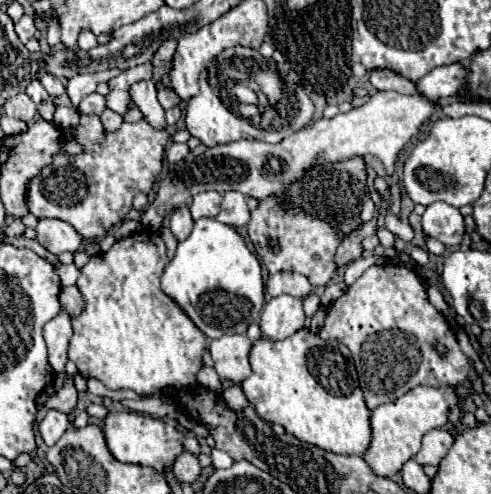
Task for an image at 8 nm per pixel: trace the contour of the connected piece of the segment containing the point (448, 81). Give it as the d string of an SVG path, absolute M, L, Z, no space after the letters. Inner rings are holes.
M462 63L442 65L418 81L418 93L426 95L432 101L438 101L440 97L452 97L464 89L466 77L468 69Z

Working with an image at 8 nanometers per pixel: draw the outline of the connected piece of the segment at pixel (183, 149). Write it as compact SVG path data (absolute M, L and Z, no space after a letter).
M172 143L172 145L168 147L168 151L166 151L166 157L168 157L170 163L178 163L178 161L182 161L188 153L190 153L188 143Z

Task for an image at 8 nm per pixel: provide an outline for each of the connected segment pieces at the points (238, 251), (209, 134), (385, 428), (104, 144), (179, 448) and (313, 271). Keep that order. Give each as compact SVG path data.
M198 219L190 237L178 243L174 259L164 269L162 291L184 309L184 313L202 329L208 339L218 339L224 333L246 333L248 325L260 319L264 305L264 281L258 257L246 247L244 237L236 229L216 219Z
M206 71L200 75L200 95L198 95L198 97L192 97L192 99L188 101L188 111L186 111L186 119L184 119L184 121L186 121L186 129L188 129L194 137L198 137L204 145L208 145L208 147L232 143L232 141L238 141L238 139L260 139L260 141L272 143L272 141L268 141L268 131L270 131L270 129L266 130L260 129L260 127L254 127L254 125L250 125L248 119L244 119L244 117L232 113L230 109L226 109L226 105L224 105L222 99L218 97L218 93L210 87L210 83L208 83L208 73Z
M420 385L408 391L406 395L398 397L396 401L380 405L370 419L372 421L370 449L362 457L368 461L368 465L376 475L394 477L402 469L402 465L420 451L424 433L444 427L448 423L448 413L458 401L460 401L460 395L456 393L456 387Z
M80 115L76 141L84 147L80 155L56 153L52 165L46 165L32 181L28 181L26 205L32 215L56 217L68 221L80 237L92 241L102 239L132 209L136 193L148 195L162 173L164 147L170 135L150 127L144 119L138 123L122 123L118 131L104 131L98 115Z
M120 411L120 413L110 413L104 419L104 435L106 443L112 451L112 455L120 463L132 463L132 465L142 465L142 467L152 467L158 473L162 473L166 467L174 463L174 459L184 451L184 439L186 435L178 431L174 425L168 425L166 421L134 411Z
M276 197L260 201L258 209L252 211L252 219L248 223L248 235L256 247L256 253L260 255L270 273L296 271L306 275L314 287L322 287L338 271L338 267L334 265L334 253L336 247L340 245L338 231L330 227L326 221L306 215L298 207L288 205L288 209L284 211L276 201Z

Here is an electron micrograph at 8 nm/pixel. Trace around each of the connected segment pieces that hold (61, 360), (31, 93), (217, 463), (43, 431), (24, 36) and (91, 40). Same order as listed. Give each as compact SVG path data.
M66 311L44 325L44 339L48 345L48 361L56 373L64 373L64 365L68 361L68 343L72 337L72 325Z
M32 81L32 83L26 87L26 95L28 95L34 103L42 103L42 101L50 99L50 95L46 93L46 89L42 87L40 81Z
M212 449L212 453L210 453L210 457L212 457L212 465L216 467L216 469L224 469L224 467L230 467L232 465L232 457L226 453L226 451L222 451L222 449Z
M50 409L46 413L46 417L40 421L40 435L42 435L44 443L46 445L54 445L64 435L68 425L70 425L70 421L62 411Z
M22 15L22 19L16 23L16 33L18 33L18 37L20 37L24 43L28 43L28 39L36 35L34 19L32 19L30 15Z
M82 29L82 31L80 31L80 37L78 37L78 47L80 47L80 49L92 49L92 47L96 47L96 45L98 45L96 35L94 35L92 31L88 31L88 29Z

